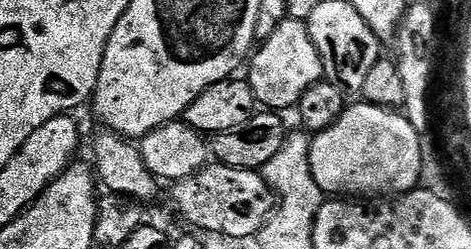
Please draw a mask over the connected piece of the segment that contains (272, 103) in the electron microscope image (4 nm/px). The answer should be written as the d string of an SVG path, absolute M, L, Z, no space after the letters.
M291 17L284 19L280 28L249 55L249 66L248 81L255 103L270 112L293 111L304 92L308 92L312 84L323 81L320 52L316 52L316 44L312 44L306 23Z

